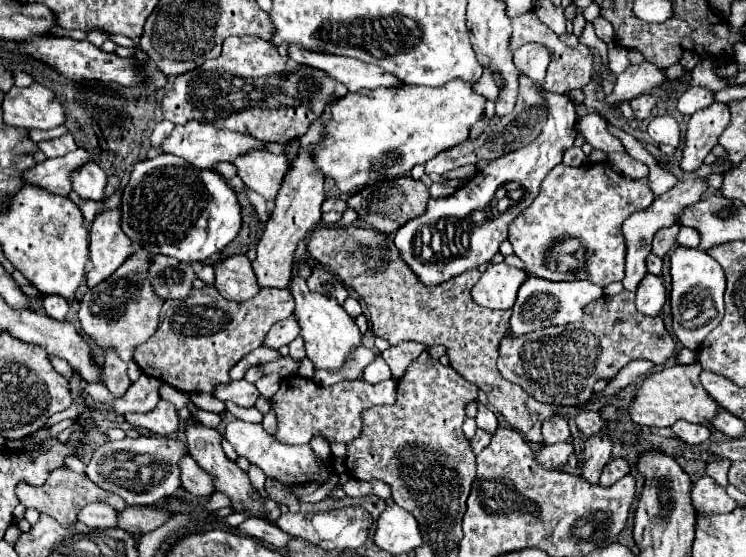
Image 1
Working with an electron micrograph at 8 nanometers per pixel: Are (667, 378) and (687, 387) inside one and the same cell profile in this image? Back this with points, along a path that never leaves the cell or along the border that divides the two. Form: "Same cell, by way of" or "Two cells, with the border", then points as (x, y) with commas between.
Same cell, by way of (679, 382)

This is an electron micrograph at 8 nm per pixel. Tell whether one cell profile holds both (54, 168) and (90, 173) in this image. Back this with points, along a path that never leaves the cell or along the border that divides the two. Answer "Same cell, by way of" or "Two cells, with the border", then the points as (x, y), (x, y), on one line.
Two cells, with the border (72, 190), (72, 182), (69, 180), (69, 174), (71, 174), (73, 170), (78, 169), (78, 167), (81, 167), (86, 163), (92, 162)

